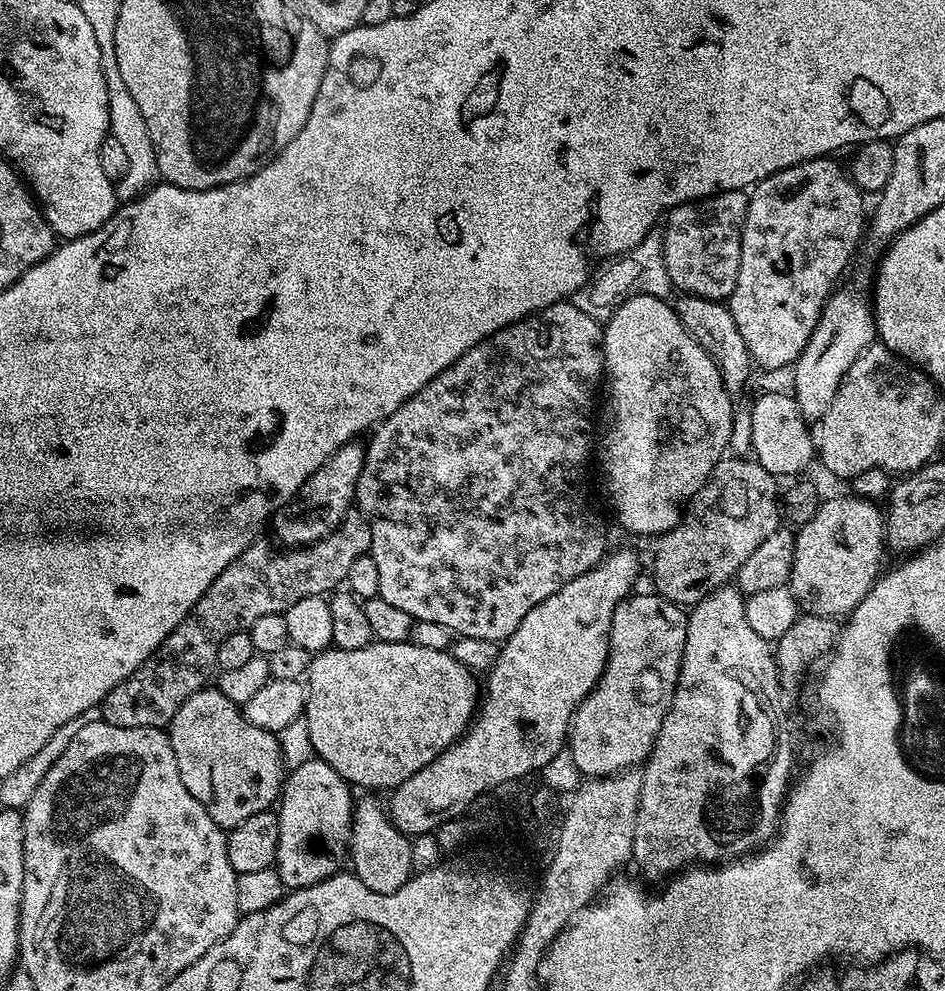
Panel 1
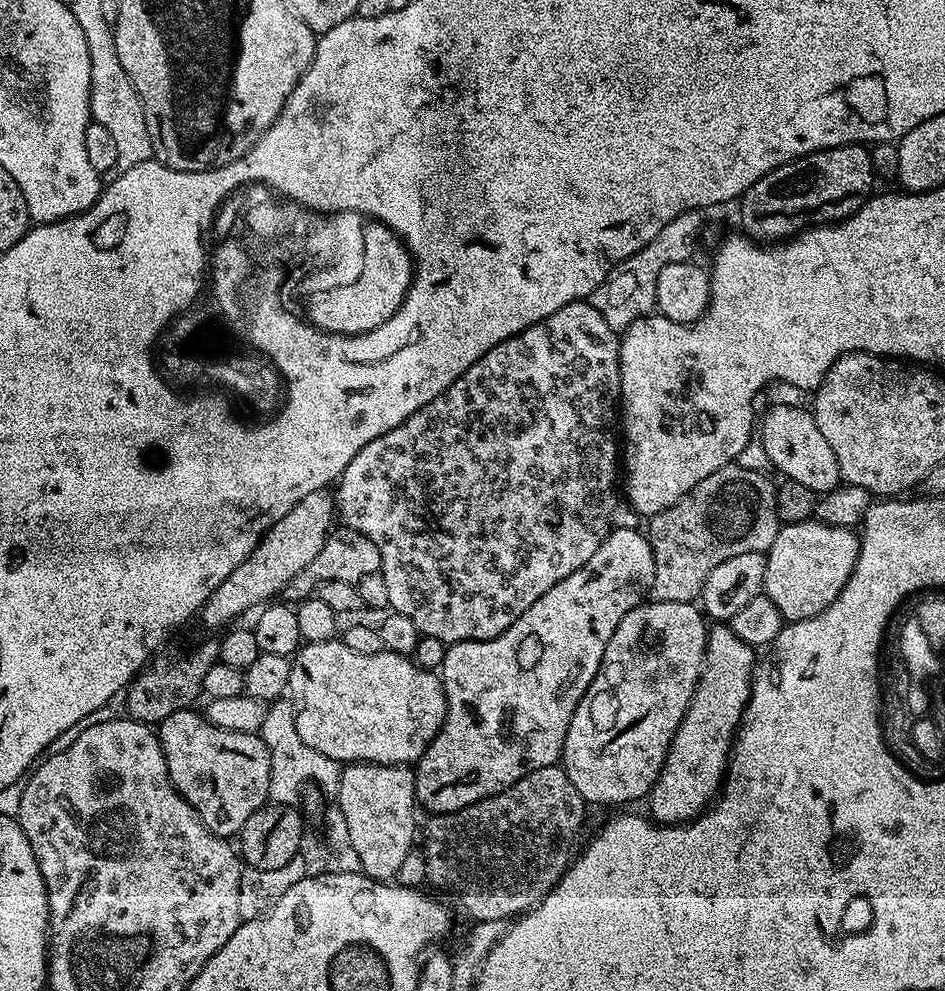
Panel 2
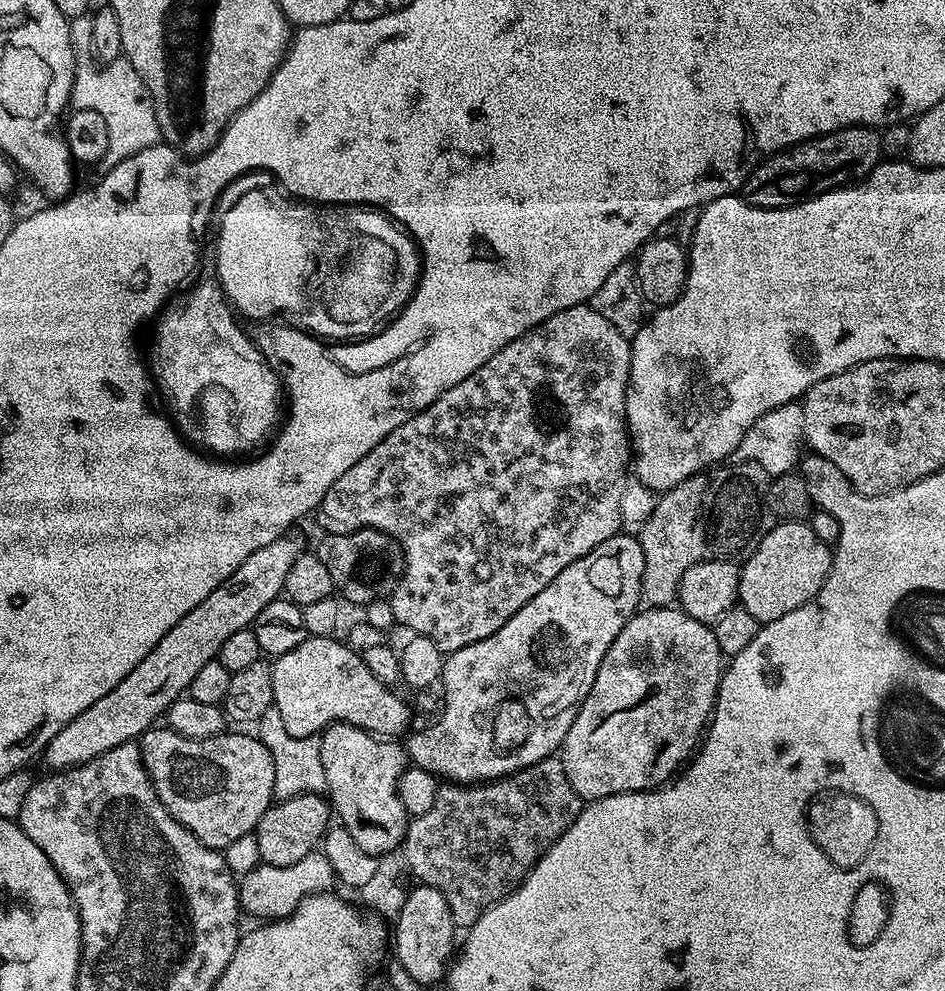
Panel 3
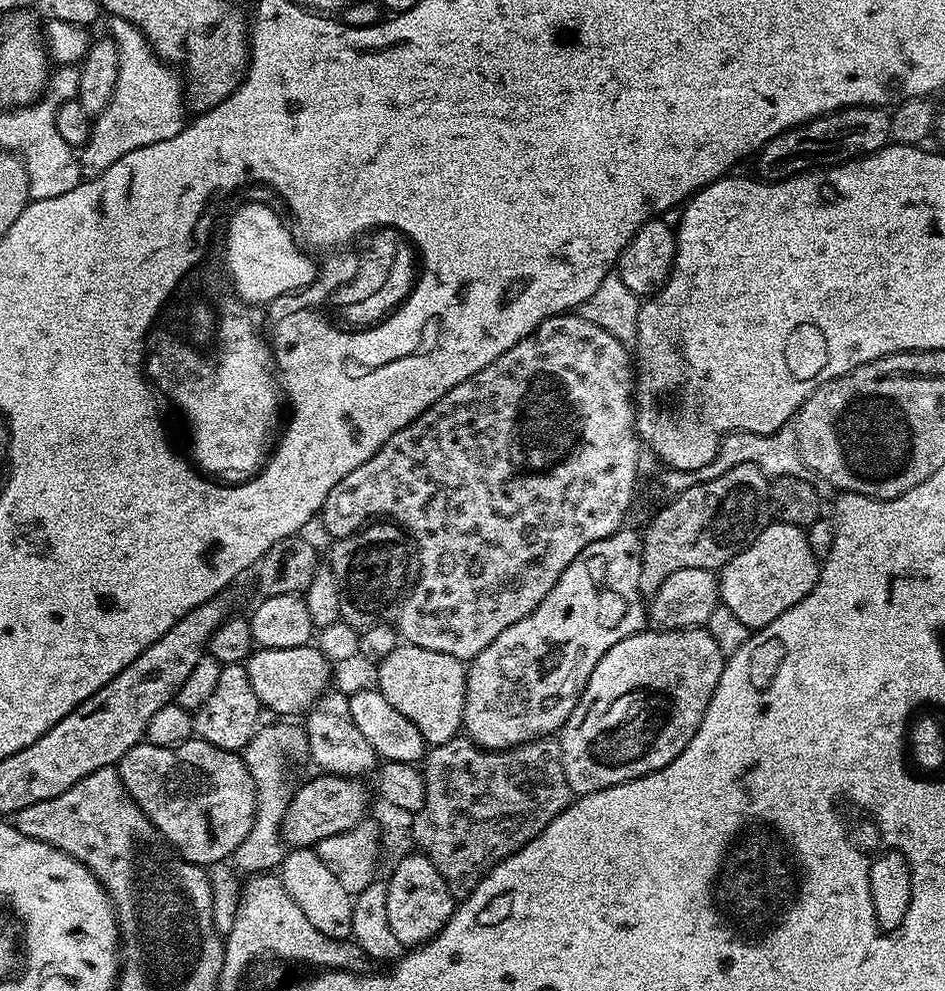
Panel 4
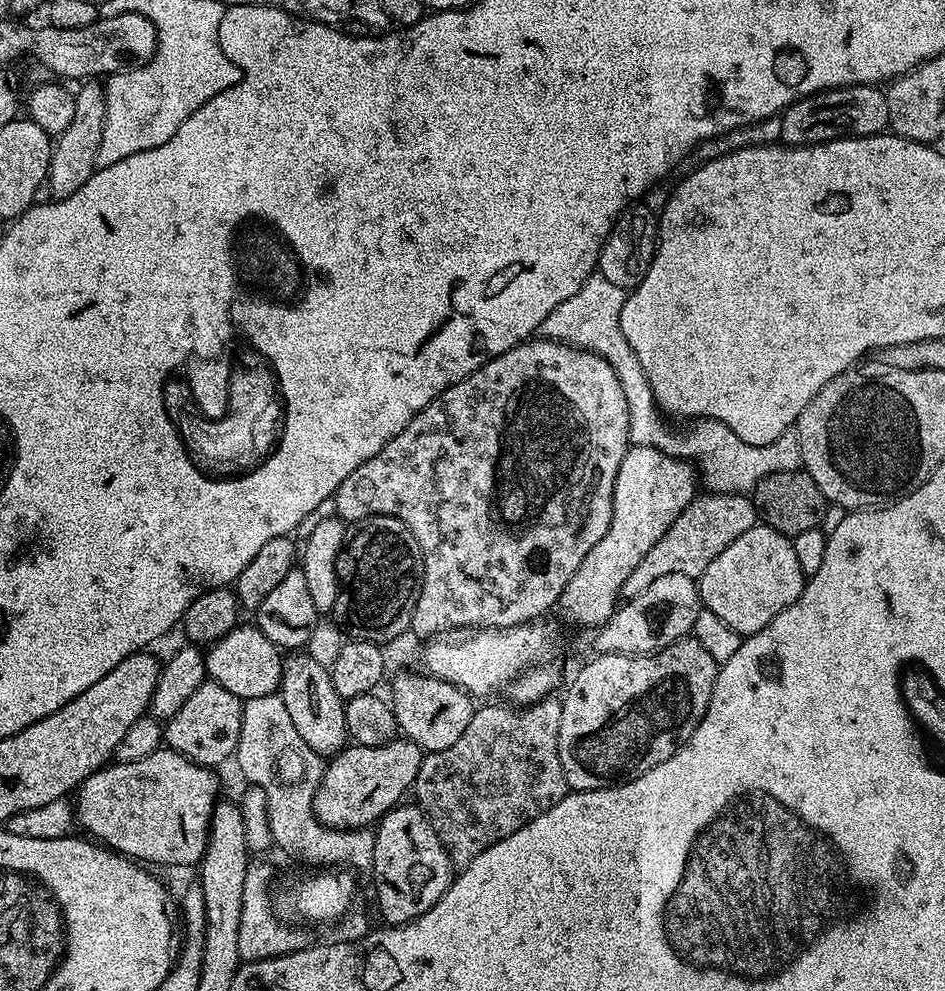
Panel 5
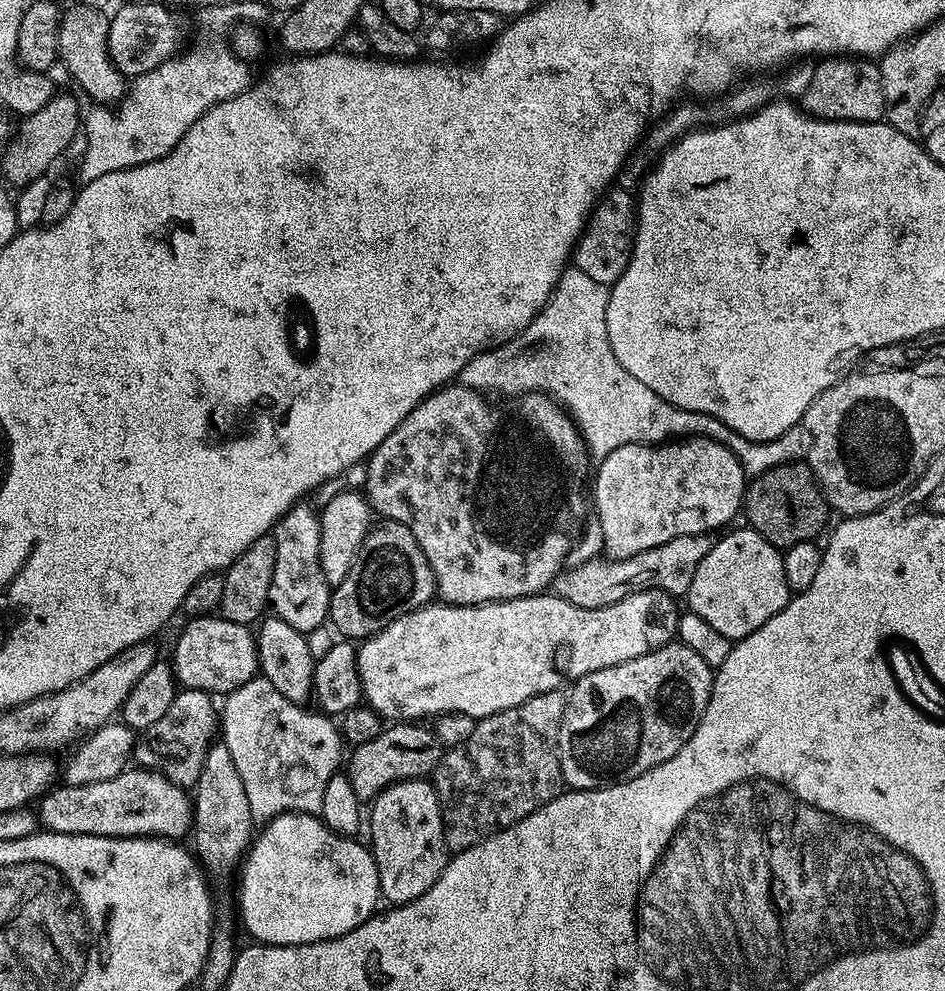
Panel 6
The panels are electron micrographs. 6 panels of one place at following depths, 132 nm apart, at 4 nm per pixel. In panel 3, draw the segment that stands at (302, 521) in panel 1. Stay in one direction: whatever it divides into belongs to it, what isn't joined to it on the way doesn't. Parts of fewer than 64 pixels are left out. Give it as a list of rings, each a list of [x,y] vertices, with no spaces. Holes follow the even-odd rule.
[[[288,534],[279,536],[270,546],[254,550],[254,554],[250,554],[250,558],[246,558],[210,598],[202,598],[190,614],[183,616],[178,626],[174,626],[174,630],[170,630],[170,634],[166,634],[166,638],[162,638],[162,642],[158,642],[158,646],[154,646],[154,650],[150,650],[150,654],[146,654],[146,658],[142,658],[106,698],[98,698],[90,710],[82,710],[74,722],[58,730],[42,753],[42,760],[49,764],[49,769],[77,768],[106,750],[114,750],[114,746],[135,741],[153,727],[159,721],[156,719],[159,716],[161,719],[168,707],[187,693],[198,670],[219,657],[222,642],[237,630],[252,627],[258,614],[262,614],[270,602],[281,599],[286,574],[290,574],[290,566],[294,566],[302,554],[299,542],[290,537]]]

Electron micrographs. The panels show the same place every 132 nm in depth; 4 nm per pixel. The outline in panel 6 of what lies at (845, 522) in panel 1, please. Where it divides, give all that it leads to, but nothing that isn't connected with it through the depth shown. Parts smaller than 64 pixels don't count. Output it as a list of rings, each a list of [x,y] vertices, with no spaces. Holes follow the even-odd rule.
[[[747,526],[732,531],[725,531],[719,537],[721,540],[713,543],[710,554],[698,562],[686,601],[687,607],[698,614],[698,618],[703,618],[718,630],[718,634],[726,634],[728,640],[735,642],[770,622],[774,614],[787,606],[790,593],[786,586],[783,551]]]

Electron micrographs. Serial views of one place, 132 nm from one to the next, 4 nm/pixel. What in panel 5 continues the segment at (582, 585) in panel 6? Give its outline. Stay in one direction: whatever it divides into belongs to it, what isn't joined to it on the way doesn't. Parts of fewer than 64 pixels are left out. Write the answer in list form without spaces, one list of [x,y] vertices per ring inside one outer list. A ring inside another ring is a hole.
[[[708,492],[697,495],[696,499],[674,518],[674,526],[650,546],[646,558],[634,566],[630,573],[630,578],[620,587],[620,595],[624,600],[634,598],[650,586],[657,578],[663,578],[666,574],[686,574],[687,576],[698,578],[734,542],[734,538],[746,534],[758,522],[756,508],[747,495],[739,492]]]

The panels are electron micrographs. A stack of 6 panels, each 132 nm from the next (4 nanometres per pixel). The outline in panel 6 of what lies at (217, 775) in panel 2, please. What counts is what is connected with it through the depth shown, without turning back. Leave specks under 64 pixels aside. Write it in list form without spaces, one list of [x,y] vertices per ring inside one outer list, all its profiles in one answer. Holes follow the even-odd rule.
[[[134,768],[119,772],[110,782],[53,787],[38,801],[39,823],[47,831],[75,836],[163,836],[179,841],[189,835],[193,827],[189,793],[158,771]]]

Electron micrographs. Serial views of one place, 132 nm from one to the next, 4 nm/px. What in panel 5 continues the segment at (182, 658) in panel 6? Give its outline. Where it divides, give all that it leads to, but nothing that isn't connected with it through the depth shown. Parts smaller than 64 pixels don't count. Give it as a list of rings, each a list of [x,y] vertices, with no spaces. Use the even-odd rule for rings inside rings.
[[[237,626],[230,634],[217,640],[207,649],[204,657],[204,671],[207,679],[213,680],[218,686],[230,690],[239,700],[253,700],[263,696],[271,696],[280,687],[283,674],[281,649],[272,644],[255,626]]]

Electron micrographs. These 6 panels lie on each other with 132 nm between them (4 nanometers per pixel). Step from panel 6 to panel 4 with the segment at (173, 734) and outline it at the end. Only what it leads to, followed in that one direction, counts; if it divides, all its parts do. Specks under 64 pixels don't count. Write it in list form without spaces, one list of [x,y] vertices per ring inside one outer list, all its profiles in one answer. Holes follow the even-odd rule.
[[[226,664],[220,669],[218,686],[214,686],[214,694],[210,694],[210,698],[206,698],[206,702],[202,702],[202,706],[195,709],[192,717],[192,730],[199,739],[210,742],[222,750],[240,752],[248,747],[252,735],[261,723],[260,712],[262,713],[262,705],[258,694],[254,694],[254,686],[250,684],[247,667],[244,664]]]

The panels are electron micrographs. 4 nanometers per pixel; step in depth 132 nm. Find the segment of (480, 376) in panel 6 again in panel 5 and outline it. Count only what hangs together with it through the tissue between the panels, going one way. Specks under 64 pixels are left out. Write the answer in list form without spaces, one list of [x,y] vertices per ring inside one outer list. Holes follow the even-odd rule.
[[[593,274],[581,286],[578,294],[566,298],[566,302],[562,302],[562,306],[554,306],[554,310],[550,310],[550,314],[546,314],[538,332],[541,337],[560,340],[563,344],[575,344],[576,347],[584,348],[587,352],[598,354],[602,358],[606,358],[606,362],[610,362],[610,366],[614,366],[614,370],[622,382],[622,390],[626,394],[626,402],[628,403],[628,413],[630,414],[629,441],[637,448],[653,448],[654,450],[662,450],[662,454],[670,454],[677,458],[691,458],[702,477],[703,487],[705,484],[705,489],[708,492],[748,494],[751,493],[758,482],[762,482],[762,478],[766,478],[770,474],[801,471],[802,446],[798,434],[794,430],[783,432],[778,438],[774,438],[774,442],[770,442],[766,446],[754,446],[750,442],[742,442],[742,438],[738,438],[738,434],[734,434],[734,430],[730,430],[730,426],[707,418],[693,419],[689,423],[692,424],[689,428],[680,428],[677,432],[672,432],[671,426],[667,424],[669,421],[665,419],[659,406],[656,405],[654,394],[650,390],[650,382],[642,370],[642,362],[638,362],[638,354],[634,354],[634,350],[630,350],[630,342],[626,342],[626,334],[622,332],[620,319],[622,318],[625,295],[626,290],[622,286],[614,286],[614,282],[610,282],[610,278]]]

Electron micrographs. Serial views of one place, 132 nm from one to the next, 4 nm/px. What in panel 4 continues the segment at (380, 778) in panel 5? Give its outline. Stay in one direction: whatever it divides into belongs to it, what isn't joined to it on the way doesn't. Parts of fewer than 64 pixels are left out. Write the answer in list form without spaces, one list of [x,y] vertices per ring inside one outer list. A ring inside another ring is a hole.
[[[316,774],[313,780],[306,781],[300,789],[297,787],[282,818],[280,835],[283,843],[289,849],[311,849],[323,839],[355,827],[370,812],[370,797],[364,789],[364,783],[363,779],[351,776]]]

